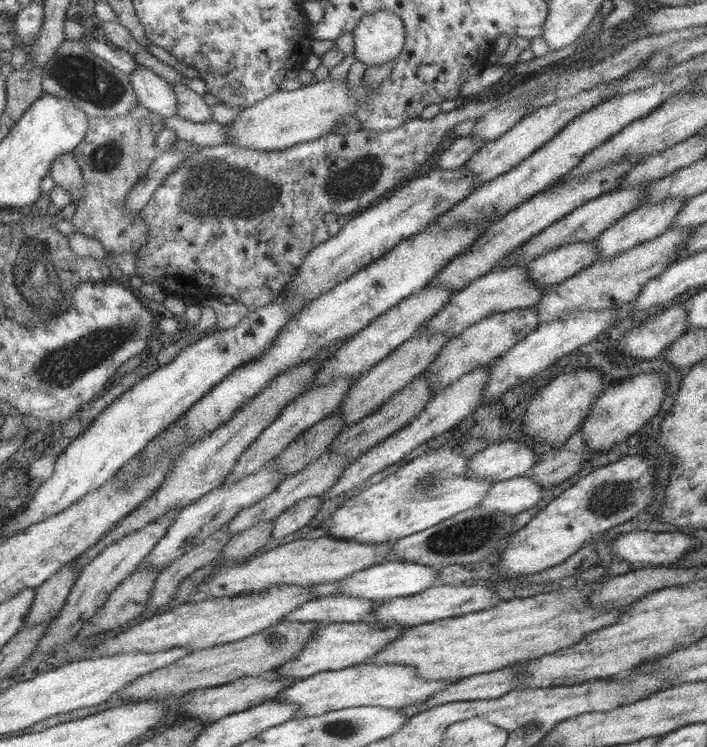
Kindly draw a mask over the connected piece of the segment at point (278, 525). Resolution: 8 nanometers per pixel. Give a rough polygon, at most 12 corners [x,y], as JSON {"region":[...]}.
{"region":[[322,496],[301,500],[275,520],[273,544],[308,526]]}

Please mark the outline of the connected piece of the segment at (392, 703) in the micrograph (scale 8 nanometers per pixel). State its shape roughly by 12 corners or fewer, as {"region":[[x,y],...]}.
{"region":[[365,663],[296,682],[296,718],[356,706],[406,709],[457,680]]}

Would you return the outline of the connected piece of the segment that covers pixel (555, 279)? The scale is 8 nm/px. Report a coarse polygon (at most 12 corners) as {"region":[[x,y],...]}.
{"region":[[594,241],[538,256],[527,265],[532,282],[563,283],[596,261]]}

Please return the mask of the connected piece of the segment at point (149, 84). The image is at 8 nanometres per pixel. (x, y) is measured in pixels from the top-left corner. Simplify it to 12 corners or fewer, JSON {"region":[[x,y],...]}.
{"region":[[142,64],[131,79],[142,105],[179,115],[174,83]]}

